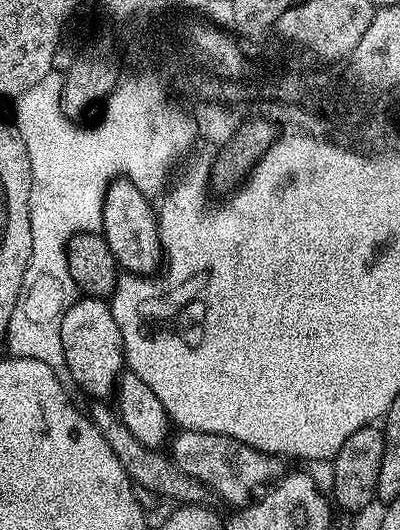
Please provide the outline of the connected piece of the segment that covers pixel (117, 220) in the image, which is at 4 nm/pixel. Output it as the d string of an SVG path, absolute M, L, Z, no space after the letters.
M123 177L112 180L104 198L102 209L103 234L106 245L110 245L110 253L114 253L116 265L121 272L130 275L151 277L157 274L164 262L164 246L160 244L160 225L157 212L150 204L149 196L141 193L129 179Z

